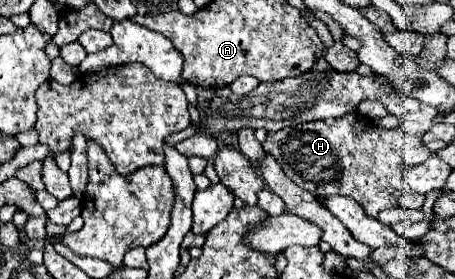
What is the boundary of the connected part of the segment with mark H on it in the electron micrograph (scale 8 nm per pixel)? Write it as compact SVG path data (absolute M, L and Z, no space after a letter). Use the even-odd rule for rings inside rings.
M404 96L404 98L408 98L406 112L400 116L400 126L394 130L378 128L364 116L358 116L358 118L342 116L342 118L326 118L326 120L318 120L318 122L304 122L304 124L282 128L280 132L268 134L262 146L268 154L272 154L276 158L276 162L282 166L284 174L292 182L296 182L300 188L312 192L318 198L326 198L326 196L334 196L334 194L350 196L366 210L368 216L378 216L382 210L396 208L400 196L410 190L404 180L406 168L410 168L418 162L422 164L426 158L432 156L432 152L422 142L422 136L428 132L438 110L432 104L424 104L416 98L410 98L410 96Z

